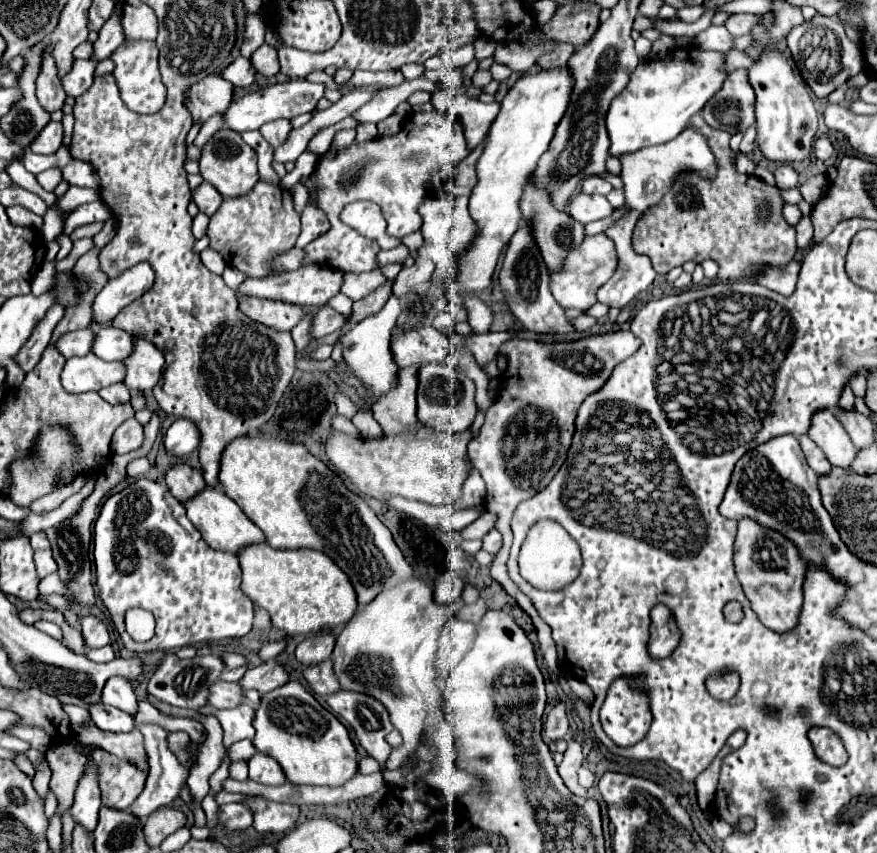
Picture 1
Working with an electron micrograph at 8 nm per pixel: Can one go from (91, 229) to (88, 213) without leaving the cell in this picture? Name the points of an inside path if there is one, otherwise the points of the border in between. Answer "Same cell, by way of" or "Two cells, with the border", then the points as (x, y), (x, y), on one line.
Two cells, with the border (69, 235), (78, 226), (83, 226), (84, 224), (91, 223), (101, 223)

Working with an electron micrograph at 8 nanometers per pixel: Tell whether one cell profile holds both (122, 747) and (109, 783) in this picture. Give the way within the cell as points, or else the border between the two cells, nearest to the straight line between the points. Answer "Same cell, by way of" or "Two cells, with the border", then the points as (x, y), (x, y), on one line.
Two cells, with the border (99, 749), (105, 750), (107, 753), (123, 759), (123, 761), (128, 761), (131, 765), (136, 766), (138, 770), (147, 773)

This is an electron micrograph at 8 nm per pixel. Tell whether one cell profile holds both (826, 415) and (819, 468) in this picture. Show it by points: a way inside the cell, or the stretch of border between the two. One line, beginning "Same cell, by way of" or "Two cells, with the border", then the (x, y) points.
Two cells, with the border (807, 433), (808, 436), (815, 442), (815, 445), (818, 445), (823, 450), (823, 453), (826, 455), (827, 461), (830, 462), (832, 466)

